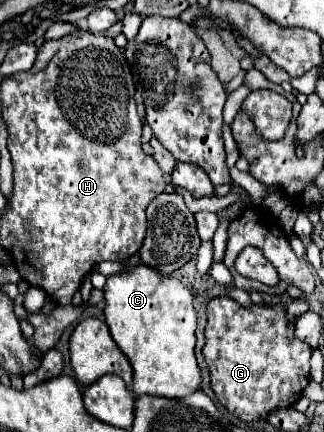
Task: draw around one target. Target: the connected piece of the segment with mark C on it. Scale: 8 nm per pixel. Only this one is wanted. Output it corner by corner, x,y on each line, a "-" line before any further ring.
136,266
128,272
108,276
104,286
104,316
110,328
110,334
124,356
130,360
134,368
134,382
132,392
136,396
162,396
162,398
184,398
196,392
202,384
200,368
194,356
194,330
196,330
196,312
192,306
192,292
178,279
169,276
160,276
154,268

